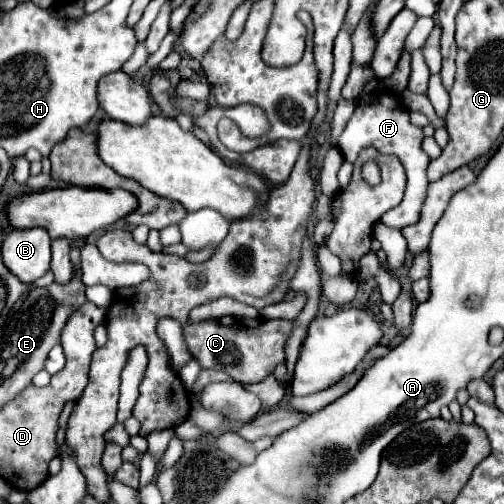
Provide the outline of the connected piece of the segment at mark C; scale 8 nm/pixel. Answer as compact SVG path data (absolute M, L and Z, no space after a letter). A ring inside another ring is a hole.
M223 316L217 320L187 322L183 326L183 338L201 368L215 368L227 372L241 384L255 384L269 376L277 364L285 362L285 340L291 332L291 320L267 320L267 318L243 318Z

